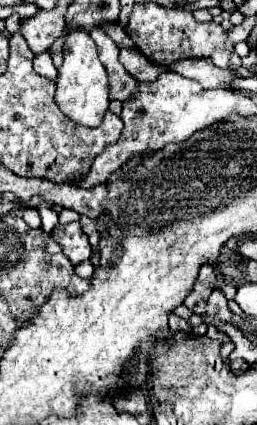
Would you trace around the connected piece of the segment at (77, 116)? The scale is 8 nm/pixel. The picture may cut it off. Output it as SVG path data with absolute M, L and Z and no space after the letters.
M73 30L65 36L65 60L57 76L55 102L59 110L77 124L99 126L105 110L109 108L109 82L107 70L99 62L99 48L87 30Z

